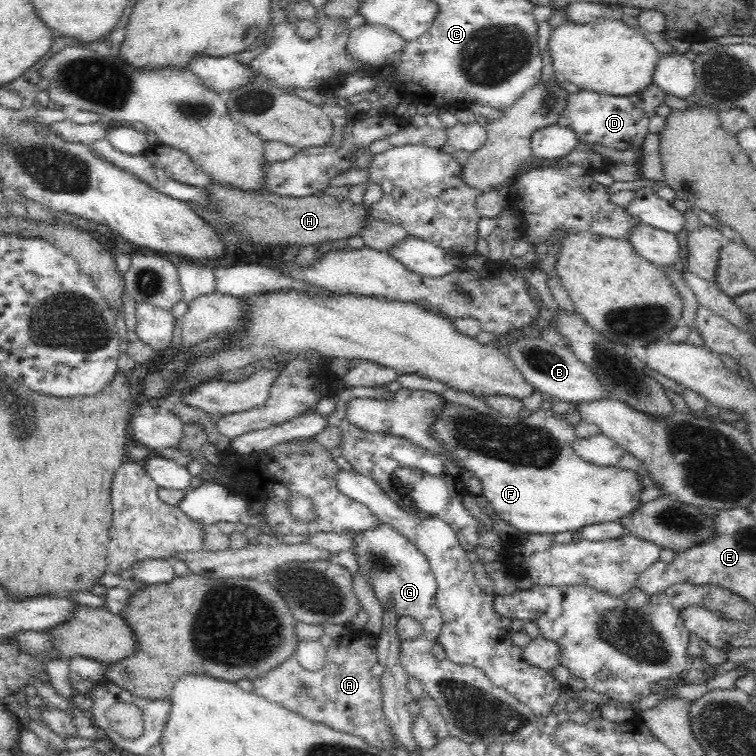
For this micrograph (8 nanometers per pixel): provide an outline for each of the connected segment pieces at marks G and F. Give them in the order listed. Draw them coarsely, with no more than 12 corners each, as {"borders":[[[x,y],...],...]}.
{"borders":[[[393,526],[350,550],[384,612],[435,642],[443,626],[426,555]],[[444,400],[432,439],[518,534],[640,504],[634,472],[575,451],[562,416]]]}

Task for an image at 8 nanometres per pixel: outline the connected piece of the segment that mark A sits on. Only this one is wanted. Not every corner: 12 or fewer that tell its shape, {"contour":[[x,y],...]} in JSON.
{"contour":[[349,631],[326,665],[295,654],[252,681],[265,700],[390,750],[377,637]]}

